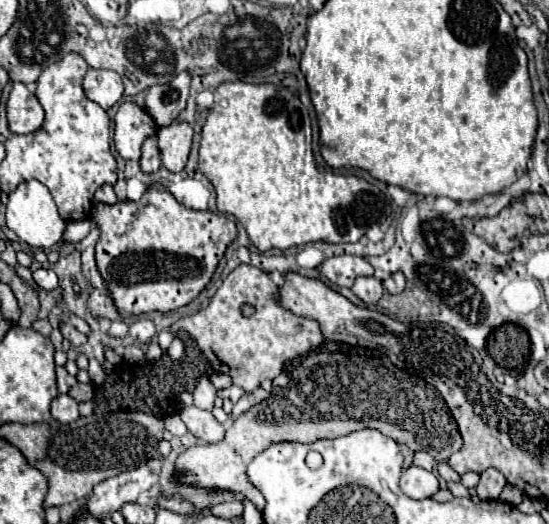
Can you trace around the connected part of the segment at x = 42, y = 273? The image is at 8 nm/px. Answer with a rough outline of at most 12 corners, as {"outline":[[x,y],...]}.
{"outline":[[39,268],[32,276],[46,291],[59,286],[58,277],[51,269]]}

